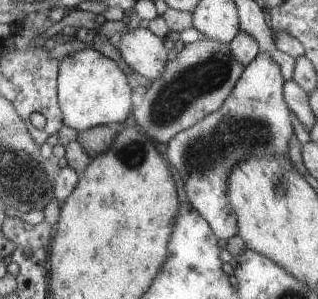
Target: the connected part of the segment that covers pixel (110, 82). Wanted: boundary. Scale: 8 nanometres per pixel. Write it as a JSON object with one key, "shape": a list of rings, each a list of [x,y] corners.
{"shape":[[[89,48],[60,59],[58,96],[64,123],[77,132],[110,125],[110,121],[122,125],[132,109],[132,89],[122,69],[110,57]]]}

